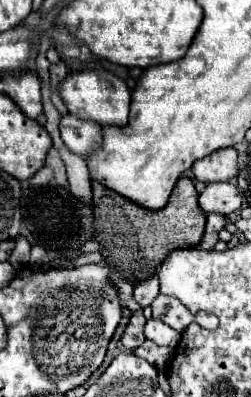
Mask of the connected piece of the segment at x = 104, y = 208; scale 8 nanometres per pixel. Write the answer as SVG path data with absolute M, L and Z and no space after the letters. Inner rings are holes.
M180 178L170 194L170 200L160 210L148 210L122 194L92 182L94 204L94 240L100 242L100 250L106 254L106 262L122 276L140 282L156 274L160 262L174 248L196 246L202 238L206 214L198 206L198 192L190 178Z

